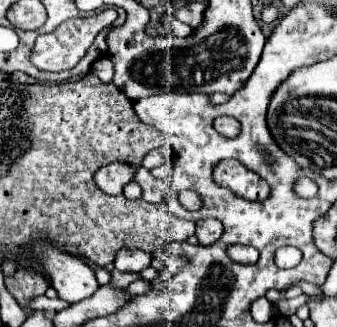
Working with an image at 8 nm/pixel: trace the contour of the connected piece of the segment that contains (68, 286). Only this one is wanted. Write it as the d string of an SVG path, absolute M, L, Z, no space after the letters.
M37 242L33 248L27 248L41 264L45 274L49 274L53 288L57 290L57 298L75 304L89 296L93 296L99 288L93 268L77 256L65 254L65 250L57 250L49 242Z

